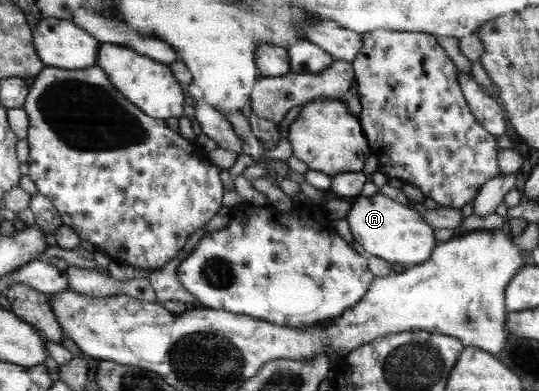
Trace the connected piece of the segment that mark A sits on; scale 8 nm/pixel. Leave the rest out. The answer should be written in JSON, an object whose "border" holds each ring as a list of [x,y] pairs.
{"border":[[[377,193],[370,197],[360,195],[351,203],[345,218],[357,241],[367,255],[373,255],[388,263],[405,266],[428,261],[437,246],[433,226],[429,225],[417,210]]]}

